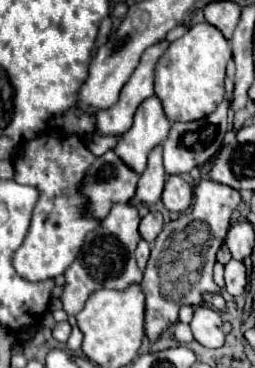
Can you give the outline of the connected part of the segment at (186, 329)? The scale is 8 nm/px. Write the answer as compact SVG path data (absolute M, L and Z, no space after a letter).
M176 323L174 325L174 337L180 341L180 343L190 343L194 337L192 337L192 331L190 331L190 325L184 325L184 323Z

